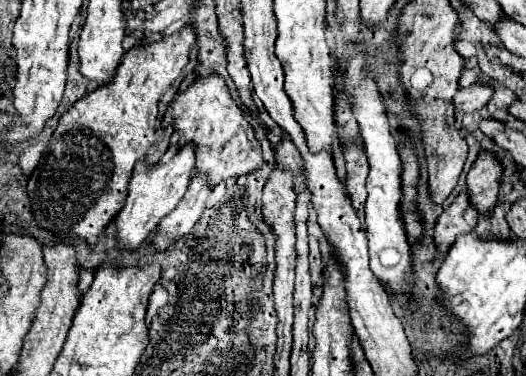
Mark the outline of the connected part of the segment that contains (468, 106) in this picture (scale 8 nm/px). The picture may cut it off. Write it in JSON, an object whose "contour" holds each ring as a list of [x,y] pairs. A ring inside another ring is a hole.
{"contour":[[[471,85],[465,89],[459,89],[453,97],[453,107],[457,113],[473,113],[487,105],[489,101],[489,89],[485,85]]]}

